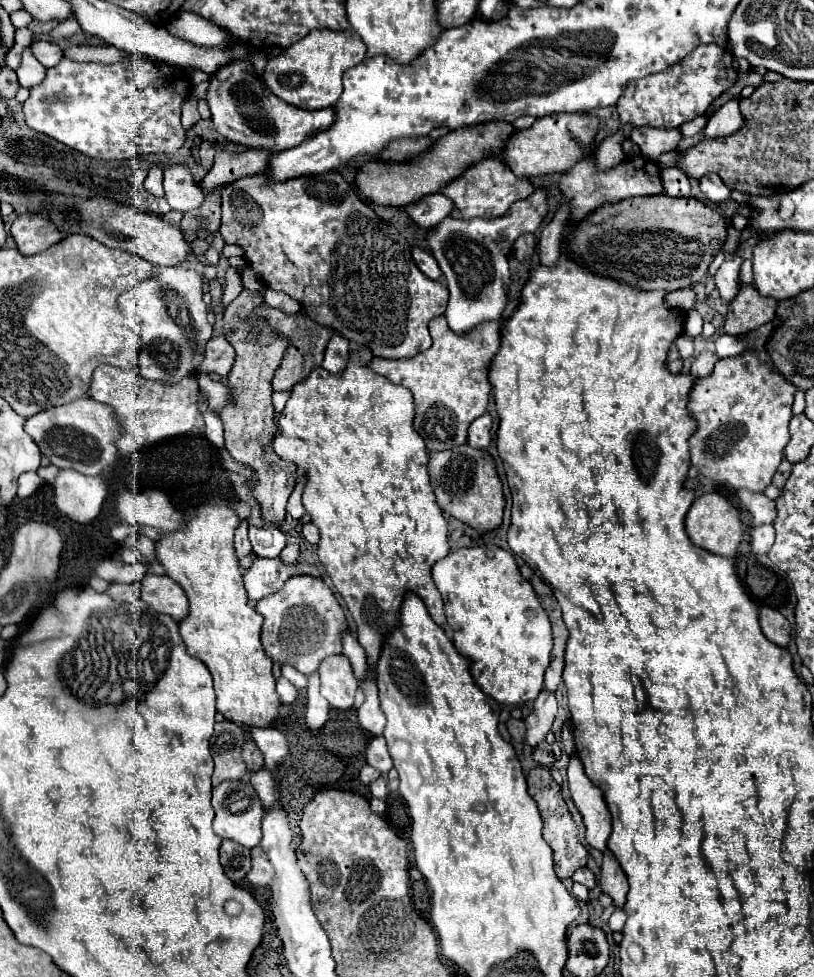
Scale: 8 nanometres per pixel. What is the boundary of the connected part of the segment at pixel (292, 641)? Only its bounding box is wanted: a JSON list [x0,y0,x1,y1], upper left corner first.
[256,575,348,675]

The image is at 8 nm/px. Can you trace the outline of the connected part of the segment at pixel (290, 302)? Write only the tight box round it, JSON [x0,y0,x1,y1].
[262,287,300,315]

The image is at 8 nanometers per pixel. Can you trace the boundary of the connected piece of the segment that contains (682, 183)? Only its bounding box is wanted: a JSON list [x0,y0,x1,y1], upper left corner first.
[662,169,690,197]

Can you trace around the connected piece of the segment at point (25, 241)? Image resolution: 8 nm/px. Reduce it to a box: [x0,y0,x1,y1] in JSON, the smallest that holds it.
[12,213,62,255]

